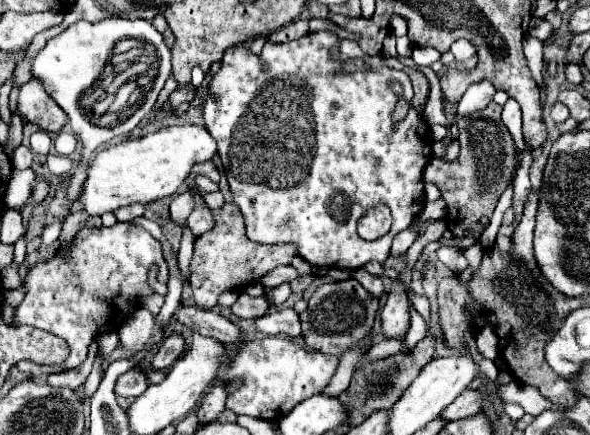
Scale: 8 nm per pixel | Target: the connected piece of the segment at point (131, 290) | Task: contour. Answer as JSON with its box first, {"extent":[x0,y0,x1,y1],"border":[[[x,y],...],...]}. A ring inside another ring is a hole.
{"extent":[16,223,168,377],"border":[[[116,223],[112,227],[100,227],[100,229],[92,229],[92,227],[82,229],[72,241],[72,249],[68,255],[70,259],[60,259],[56,255],[52,261],[34,265],[26,277],[28,293],[24,301],[16,307],[16,325],[30,325],[30,327],[38,327],[42,331],[54,333],[56,337],[64,339],[70,347],[68,359],[64,359],[60,365],[36,365],[34,361],[18,361],[16,367],[22,373],[28,373],[32,377],[38,377],[38,375],[44,377],[44,375],[68,371],[80,365],[86,359],[90,341],[104,331],[118,329],[126,321],[126,317],[138,307],[138,297],[152,293],[152,289],[146,283],[148,271],[152,265],[158,267],[158,281],[168,283],[168,265],[162,257],[160,243],[146,229],[132,223]]]}

